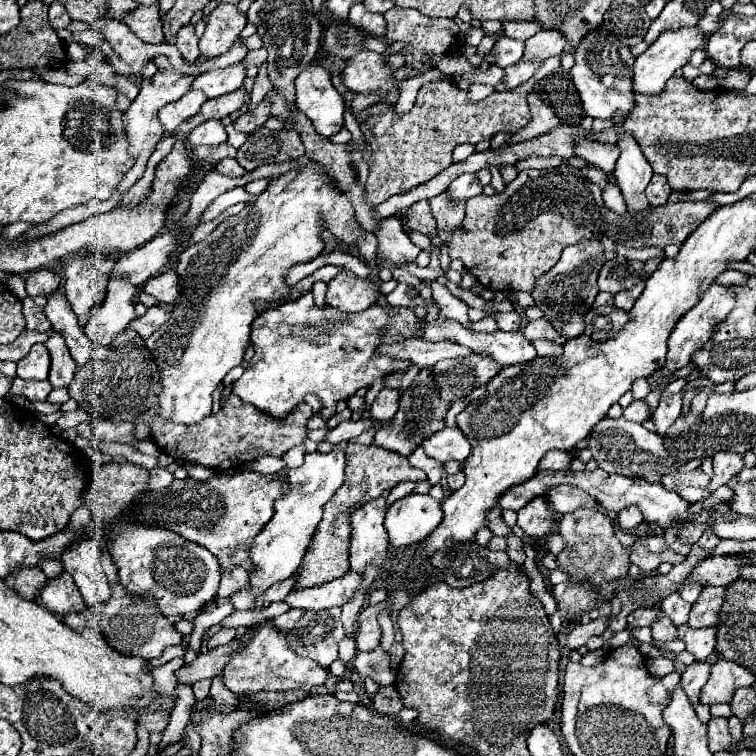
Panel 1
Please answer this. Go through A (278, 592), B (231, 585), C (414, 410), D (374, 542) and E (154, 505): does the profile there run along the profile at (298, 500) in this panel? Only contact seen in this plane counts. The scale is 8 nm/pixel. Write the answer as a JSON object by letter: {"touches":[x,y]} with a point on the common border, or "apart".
{"A":{"touches":[272,584]},"B":{"touches":[242,588]},"C":"apart","D":"apart","E":{"touches":[264,526]}}

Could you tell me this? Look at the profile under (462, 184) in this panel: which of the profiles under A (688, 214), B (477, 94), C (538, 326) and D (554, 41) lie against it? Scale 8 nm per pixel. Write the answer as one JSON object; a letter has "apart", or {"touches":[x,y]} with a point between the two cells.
{"A":{"touches":[473,196]},"B":"apart","C":"apart","D":"apart"}

